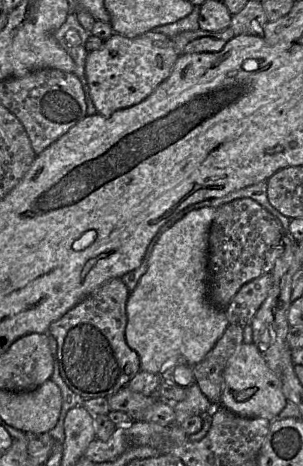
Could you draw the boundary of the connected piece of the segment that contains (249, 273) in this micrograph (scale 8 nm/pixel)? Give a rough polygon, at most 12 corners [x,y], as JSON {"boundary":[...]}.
{"boundary":[[251,198],[216,208],[208,297],[225,309],[284,252],[280,221]]}

